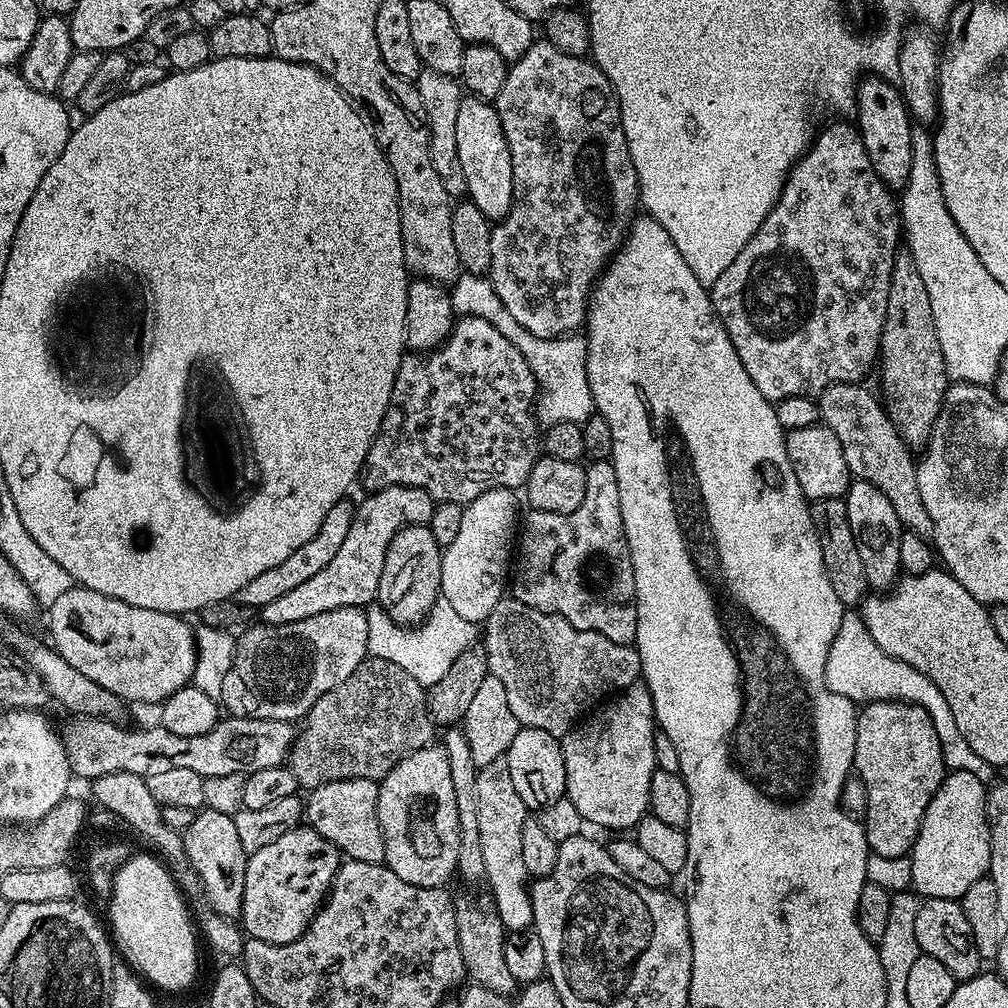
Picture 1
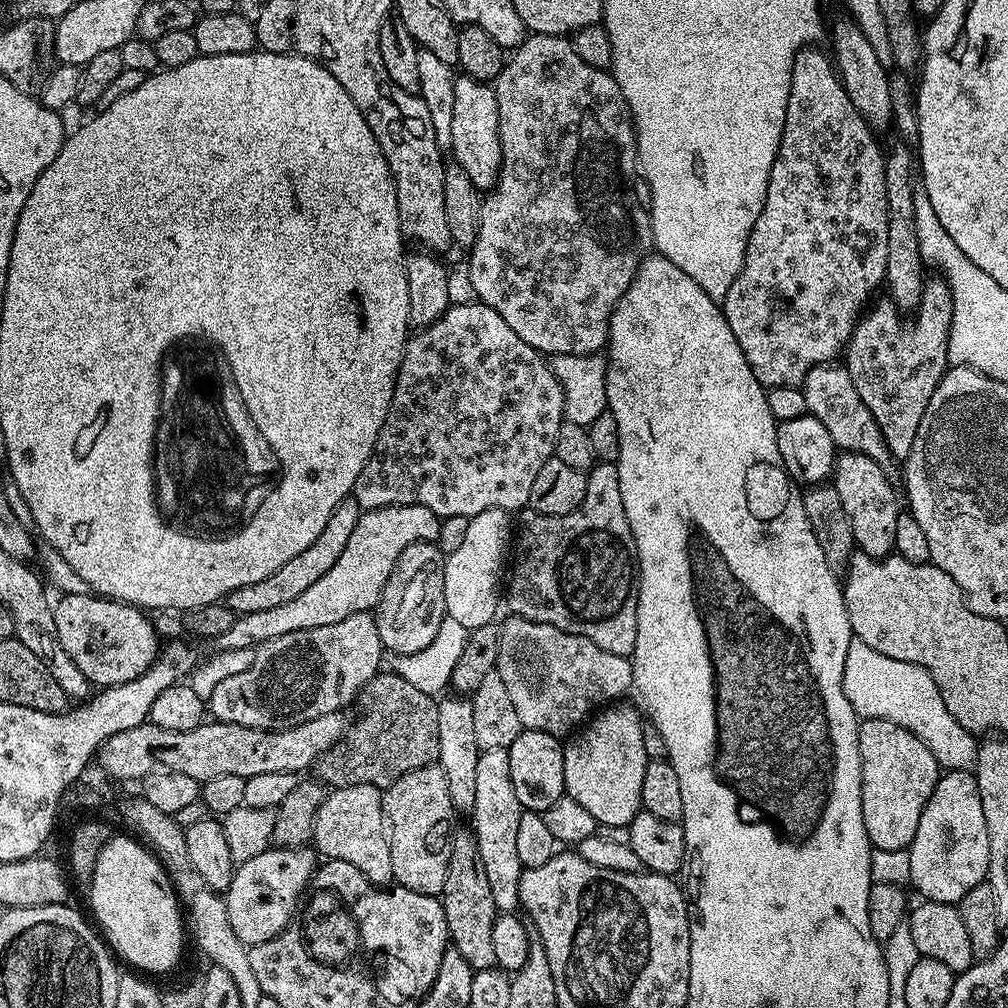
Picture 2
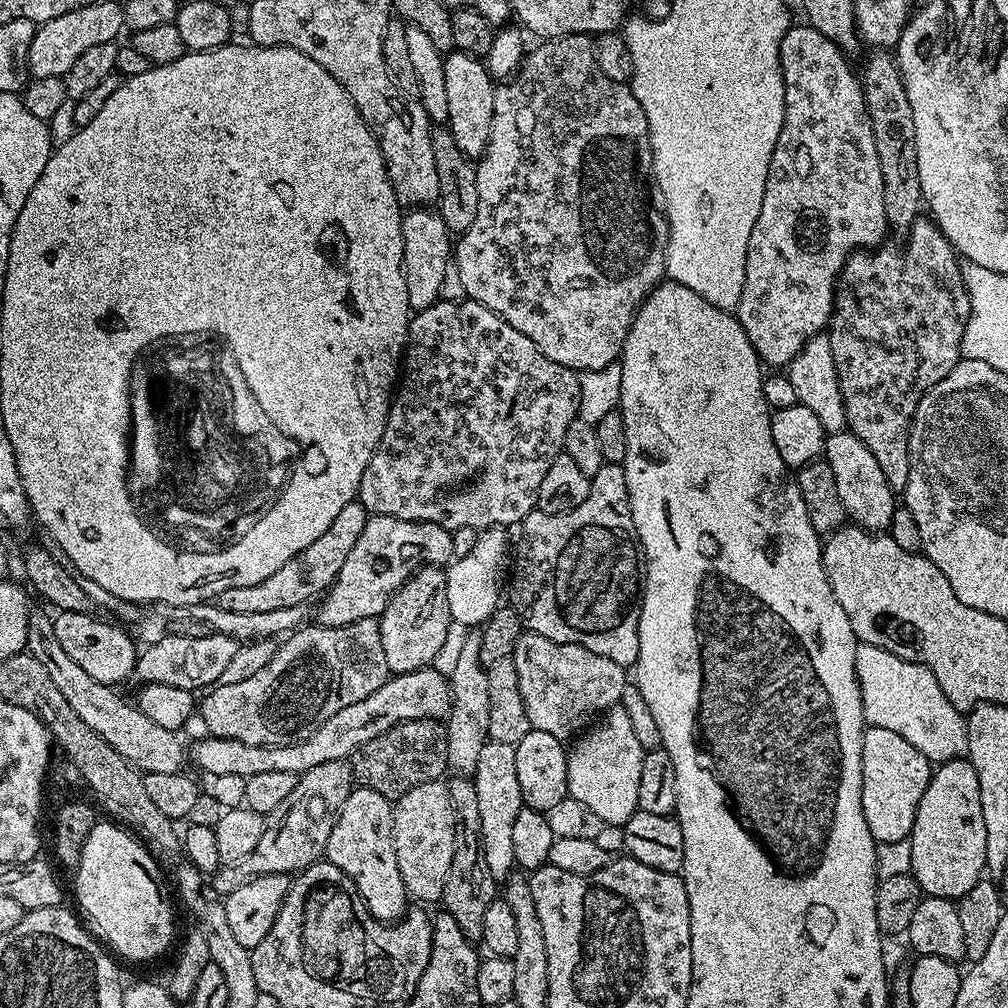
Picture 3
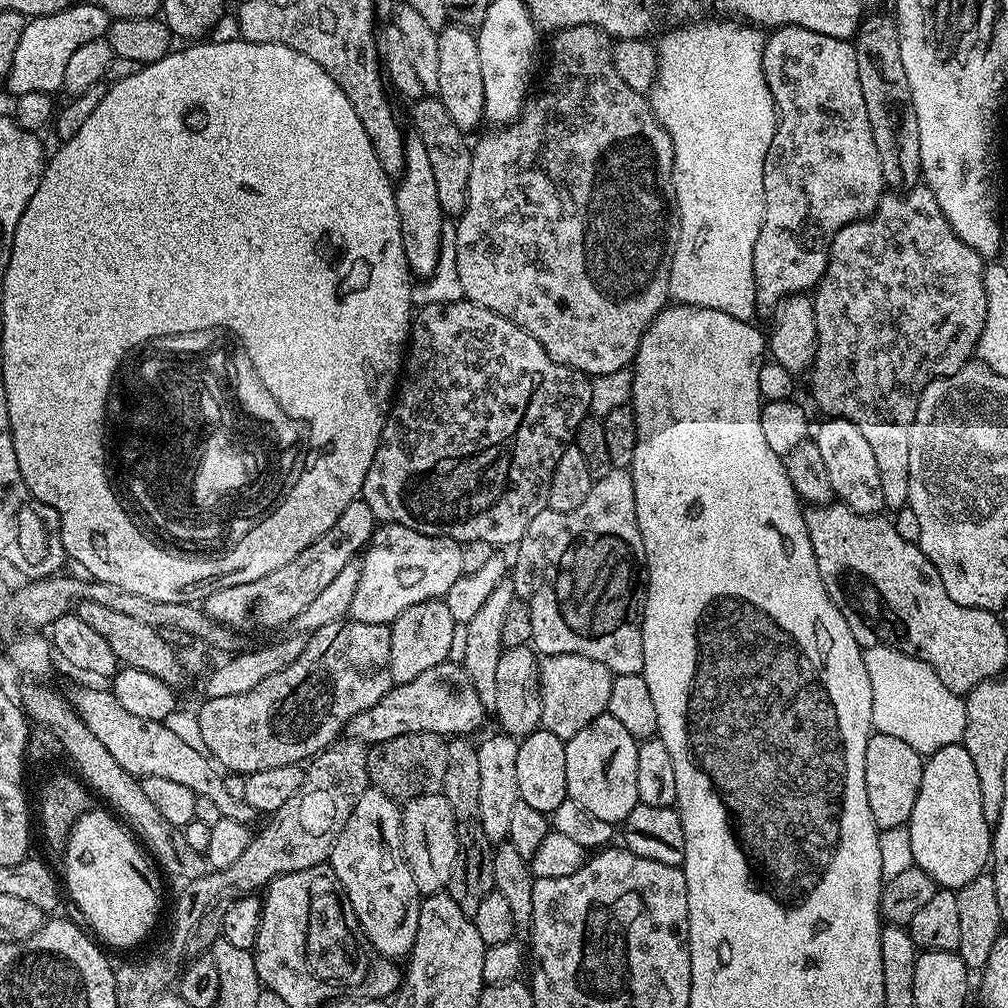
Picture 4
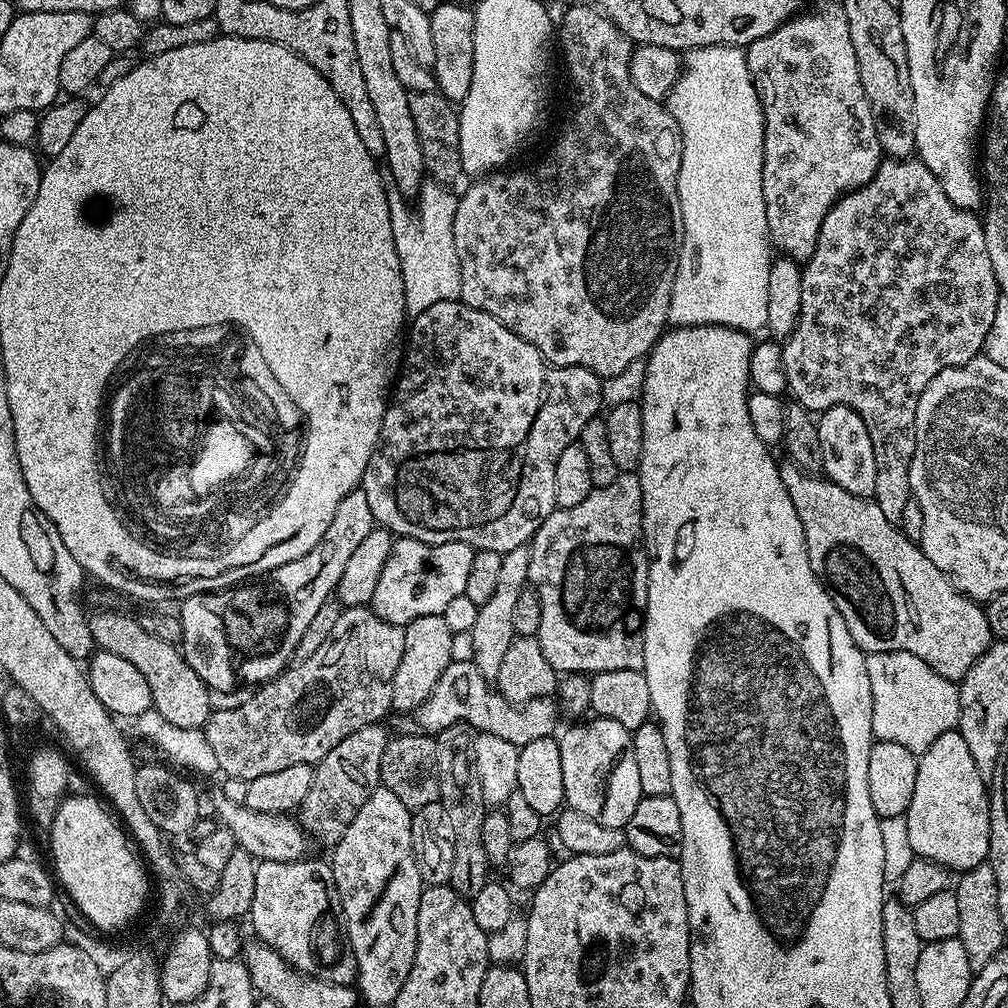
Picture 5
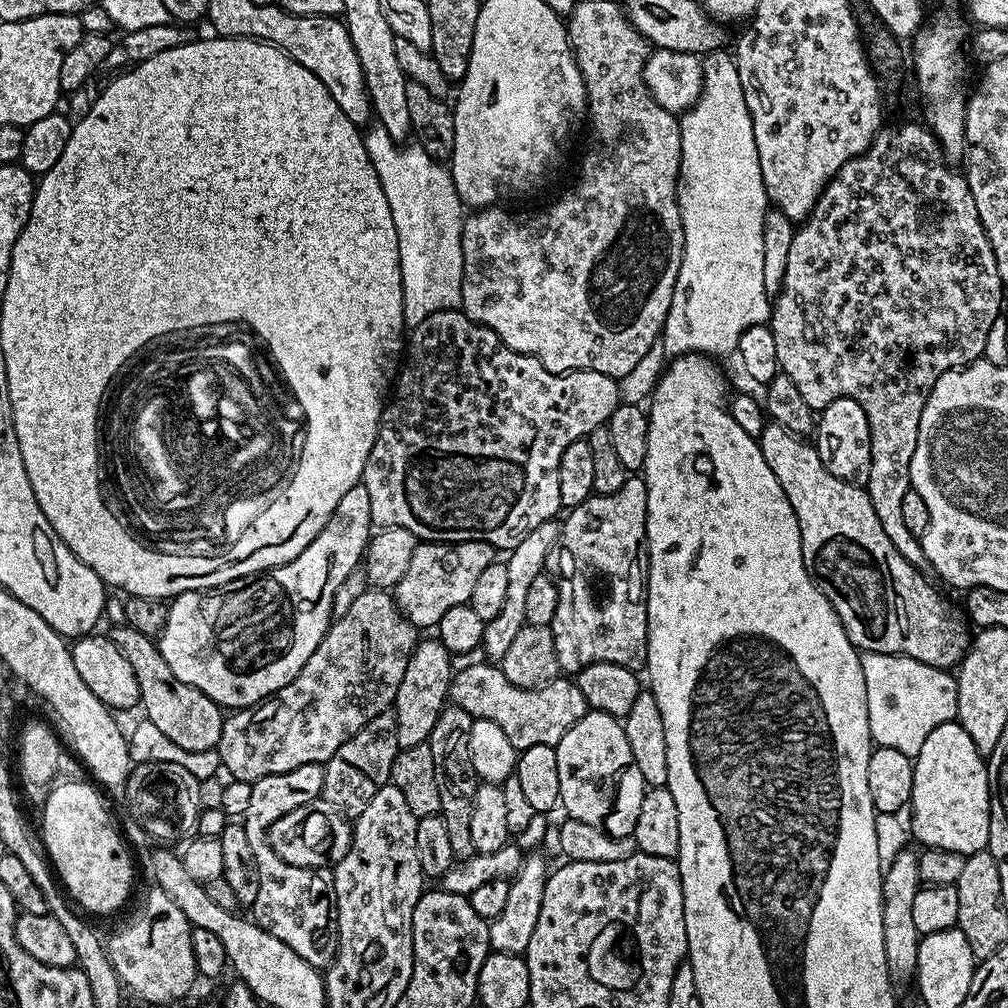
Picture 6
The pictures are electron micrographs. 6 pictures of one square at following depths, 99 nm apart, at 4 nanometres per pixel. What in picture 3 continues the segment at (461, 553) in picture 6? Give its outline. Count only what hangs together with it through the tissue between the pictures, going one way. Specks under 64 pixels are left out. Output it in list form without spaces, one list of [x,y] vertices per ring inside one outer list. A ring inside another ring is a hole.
[[[369,515],[362,535],[358,537],[358,542],[354,542],[354,550],[350,550],[346,562],[342,562],[338,578],[323,597],[324,605],[318,608],[319,627],[333,628],[358,622],[362,618],[378,618],[394,593],[418,569],[444,566],[452,559],[452,533],[447,528],[434,522]]]

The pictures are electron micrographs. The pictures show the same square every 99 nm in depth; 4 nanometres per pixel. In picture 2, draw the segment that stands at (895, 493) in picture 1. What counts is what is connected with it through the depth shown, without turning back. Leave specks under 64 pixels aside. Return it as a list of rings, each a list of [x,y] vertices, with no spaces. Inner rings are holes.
[[[836,362],[814,366],[804,375],[802,387],[809,413],[818,418],[818,422],[822,422],[826,430],[830,430],[830,438],[834,438],[837,449],[861,452],[886,470],[891,469],[894,458],[888,452],[886,442],[882,438],[882,430],[878,430],[874,416],[870,414],[870,410],[866,410],[866,404],[859,397],[858,390],[854,390],[854,382],[847,367]]]

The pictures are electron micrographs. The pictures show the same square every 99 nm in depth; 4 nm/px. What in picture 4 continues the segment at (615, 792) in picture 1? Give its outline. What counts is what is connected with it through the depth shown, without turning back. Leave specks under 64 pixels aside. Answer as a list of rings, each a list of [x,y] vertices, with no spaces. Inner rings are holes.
[[[602,715],[594,718],[594,722],[590,722],[582,730],[578,730],[578,734],[574,734],[574,738],[570,738],[564,746],[566,750],[566,786],[568,787],[568,799],[578,802],[578,806],[582,806],[586,810],[590,810],[590,814],[602,818],[602,822],[610,822],[613,826],[619,825],[630,814],[630,810],[634,810],[634,806],[640,803],[638,798],[638,742],[629,734],[618,722],[618,718],[610,715]]]

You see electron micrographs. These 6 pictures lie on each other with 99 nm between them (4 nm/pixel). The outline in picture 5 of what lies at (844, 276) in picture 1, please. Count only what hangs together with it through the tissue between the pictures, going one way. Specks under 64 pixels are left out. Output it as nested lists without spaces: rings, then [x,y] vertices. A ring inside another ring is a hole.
[[[836,2],[820,4],[813,12],[806,12],[793,16],[778,26],[774,34],[758,38],[758,42],[746,49],[748,69],[764,111],[762,194],[766,202],[768,239],[781,257],[797,262],[814,254],[822,222],[836,201],[870,182],[882,159],[878,130],[874,130],[874,114],[866,90],[862,90],[846,14]]]

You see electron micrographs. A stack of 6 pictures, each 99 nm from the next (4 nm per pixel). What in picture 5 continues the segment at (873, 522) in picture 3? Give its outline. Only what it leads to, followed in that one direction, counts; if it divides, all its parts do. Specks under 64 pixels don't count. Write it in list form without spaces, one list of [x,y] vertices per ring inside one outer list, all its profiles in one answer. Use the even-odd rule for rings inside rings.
[[[836,404],[819,413],[816,425],[818,442],[822,442],[823,475],[850,494],[871,498],[878,466],[874,462],[874,442],[870,442],[870,430],[866,430],[866,422],[862,422],[862,418],[852,408]]]

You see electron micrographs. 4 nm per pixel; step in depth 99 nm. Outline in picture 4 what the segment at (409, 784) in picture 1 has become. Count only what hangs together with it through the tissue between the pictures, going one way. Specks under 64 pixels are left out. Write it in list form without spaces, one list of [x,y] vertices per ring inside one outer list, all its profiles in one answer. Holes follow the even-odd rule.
[[[431,792],[425,796],[415,796],[403,805],[400,813],[400,837],[406,862],[410,866],[410,874],[414,874],[414,882],[422,894],[442,892],[447,889],[450,874],[454,870],[456,857],[456,831],[454,830],[454,814],[450,810],[450,802],[440,792]]]

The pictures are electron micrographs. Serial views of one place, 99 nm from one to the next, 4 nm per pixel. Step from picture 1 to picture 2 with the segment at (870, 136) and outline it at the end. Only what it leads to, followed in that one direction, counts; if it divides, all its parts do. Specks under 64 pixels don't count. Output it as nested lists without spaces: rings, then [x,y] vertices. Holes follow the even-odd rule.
[[[843,18],[844,20],[831,21],[830,40],[832,36],[831,59],[834,61],[834,67],[840,74],[840,81],[850,94],[850,102],[862,114],[862,118],[868,123],[869,128],[879,130],[893,123],[891,100],[890,100],[890,82],[888,81],[889,69],[878,58],[874,46],[866,38],[866,34],[857,26],[855,20]]]

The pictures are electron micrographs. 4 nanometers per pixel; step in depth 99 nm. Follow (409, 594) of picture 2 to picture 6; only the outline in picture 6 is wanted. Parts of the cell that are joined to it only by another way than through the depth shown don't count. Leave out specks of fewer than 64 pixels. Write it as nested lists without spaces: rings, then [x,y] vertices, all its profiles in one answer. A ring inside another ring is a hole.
[[[438,638],[421,639],[410,654],[410,662],[406,666],[406,674],[402,674],[402,683],[398,685],[394,705],[400,748],[428,743],[428,735],[434,730],[434,722],[438,722],[440,711],[446,707],[448,700],[448,687],[451,686],[454,675],[452,657],[453,653],[448,652]]]

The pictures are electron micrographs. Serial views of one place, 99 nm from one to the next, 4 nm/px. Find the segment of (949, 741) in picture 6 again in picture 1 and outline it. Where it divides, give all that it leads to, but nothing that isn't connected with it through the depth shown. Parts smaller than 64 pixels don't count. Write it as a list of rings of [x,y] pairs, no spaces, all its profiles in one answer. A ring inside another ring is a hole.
[[[949,771],[944,781],[938,786],[934,798],[930,798],[930,806],[922,818],[922,826],[918,830],[918,838],[911,850],[912,888],[921,897],[933,900],[946,898],[959,900],[974,886],[974,882],[985,879],[990,866],[990,826],[986,818],[986,784],[974,778],[969,772]]]

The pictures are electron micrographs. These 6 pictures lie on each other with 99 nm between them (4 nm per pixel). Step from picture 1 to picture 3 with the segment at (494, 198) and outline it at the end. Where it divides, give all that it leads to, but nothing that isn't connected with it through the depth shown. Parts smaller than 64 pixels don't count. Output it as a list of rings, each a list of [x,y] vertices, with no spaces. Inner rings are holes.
[[[451,51],[445,55],[446,70],[446,126],[458,142],[462,154],[478,158],[486,150],[494,122],[494,94],[497,85],[488,72],[488,65],[481,57],[471,56],[465,52]]]

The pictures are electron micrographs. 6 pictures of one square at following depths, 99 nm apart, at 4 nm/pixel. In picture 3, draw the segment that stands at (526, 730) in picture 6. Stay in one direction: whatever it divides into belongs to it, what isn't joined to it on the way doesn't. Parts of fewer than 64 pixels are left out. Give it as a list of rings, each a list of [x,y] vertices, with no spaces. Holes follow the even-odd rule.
[[[434,666],[419,668],[413,672],[402,672],[399,674],[389,675],[387,682],[378,686],[374,694],[362,698],[362,702],[354,702],[354,706],[346,706],[338,710],[331,718],[326,718],[310,738],[299,740],[293,744],[283,744],[282,746],[250,746],[246,742],[237,740],[219,740],[217,736],[211,734],[205,735],[205,740],[200,740],[196,745],[191,745],[190,760],[197,764],[202,771],[208,772],[209,777],[218,774],[242,774],[245,778],[254,774],[262,774],[273,770],[286,770],[297,774],[306,770],[314,770],[314,766],[322,766],[322,762],[334,762],[335,760],[348,760],[355,757],[356,752],[366,742],[386,734],[394,726],[402,722],[411,720],[438,720],[443,721],[447,717],[448,711],[452,708],[452,686],[448,683],[448,677],[437,671]]]

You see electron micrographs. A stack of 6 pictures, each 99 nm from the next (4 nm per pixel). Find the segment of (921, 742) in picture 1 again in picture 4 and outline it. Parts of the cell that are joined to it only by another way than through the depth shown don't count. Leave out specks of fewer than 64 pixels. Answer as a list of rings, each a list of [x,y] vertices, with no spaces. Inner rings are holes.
[[[873,731],[869,736],[866,742],[866,798],[870,798],[870,814],[874,814],[877,828],[903,828],[907,825],[914,810],[914,802],[918,798],[918,790],[922,786],[923,769],[924,760],[920,753],[906,746],[906,742],[878,731]]]

